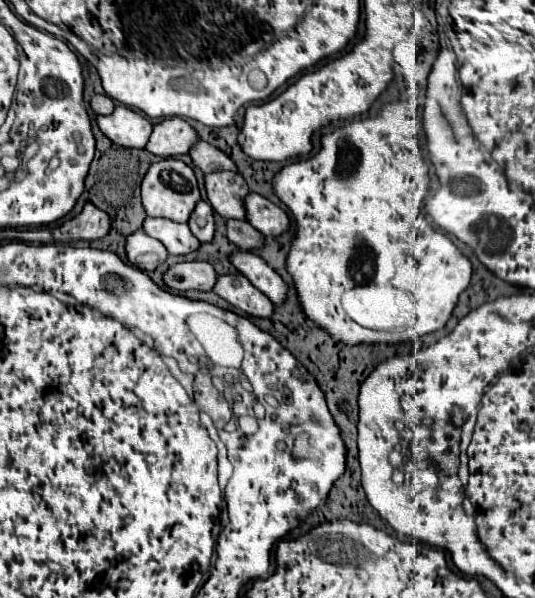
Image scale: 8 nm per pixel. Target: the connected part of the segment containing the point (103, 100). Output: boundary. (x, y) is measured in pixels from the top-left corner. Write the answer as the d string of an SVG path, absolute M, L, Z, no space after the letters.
M93 96L91 108L95 110L95 114L111 114L115 110L115 104L109 96Z

